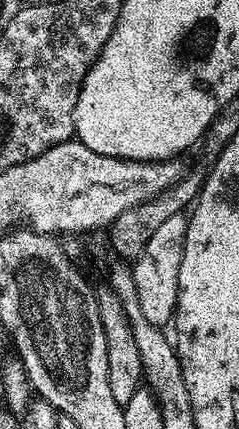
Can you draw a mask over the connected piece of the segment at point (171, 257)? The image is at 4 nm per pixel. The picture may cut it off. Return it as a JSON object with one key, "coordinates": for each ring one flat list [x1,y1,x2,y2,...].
{"coordinates":[[183,213,172,214,158,229,152,233,152,238,144,246,144,250,133,261,136,295,140,297,140,310,152,326,160,329,167,327,166,323,175,319,178,311,178,283,180,282,180,262,184,254,184,238,186,237,187,217]]}

